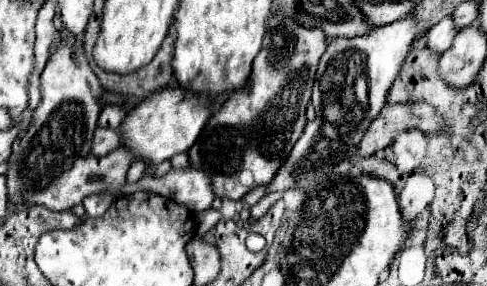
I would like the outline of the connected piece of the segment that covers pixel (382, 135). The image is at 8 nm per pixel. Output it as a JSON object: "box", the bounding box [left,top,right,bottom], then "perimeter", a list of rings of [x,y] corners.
{"box":[357,103,443,157],"perimeter":[[[427,103],[385,105],[381,115],[377,115],[367,127],[363,139],[359,141],[357,153],[361,157],[371,157],[393,143],[395,131],[413,127],[423,133],[439,133],[443,129],[443,119]]]}

